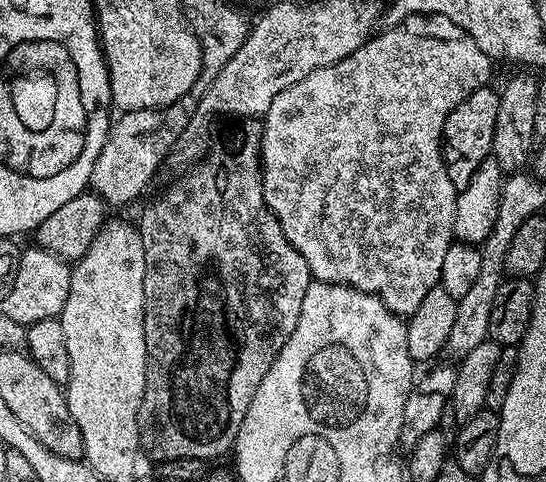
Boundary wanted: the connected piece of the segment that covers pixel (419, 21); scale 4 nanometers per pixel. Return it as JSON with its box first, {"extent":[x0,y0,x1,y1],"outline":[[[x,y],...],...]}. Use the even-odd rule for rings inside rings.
{"extent":[257,16,493,316],"outline":[[[420,16],[407,18],[396,26],[384,29],[384,34],[376,33],[368,37],[363,45],[358,46],[349,56],[337,60],[337,64],[329,64],[325,68],[317,68],[317,72],[309,72],[305,80],[297,80],[293,88],[285,88],[285,92],[277,92],[273,96],[273,104],[269,104],[267,113],[262,115],[263,135],[257,138],[257,155],[261,167],[261,185],[263,187],[263,203],[271,211],[278,227],[311,270],[312,279],[316,282],[328,282],[334,286],[351,286],[366,294],[373,294],[387,306],[396,316],[409,316],[417,312],[421,300],[425,300],[425,292],[439,285],[441,263],[445,261],[445,252],[449,252],[455,232],[455,196],[456,191],[445,172],[443,163],[443,129],[445,120],[461,100],[465,100],[473,92],[484,89],[491,78],[493,59],[481,48],[477,48],[474,40],[457,24],[444,18]]]}

